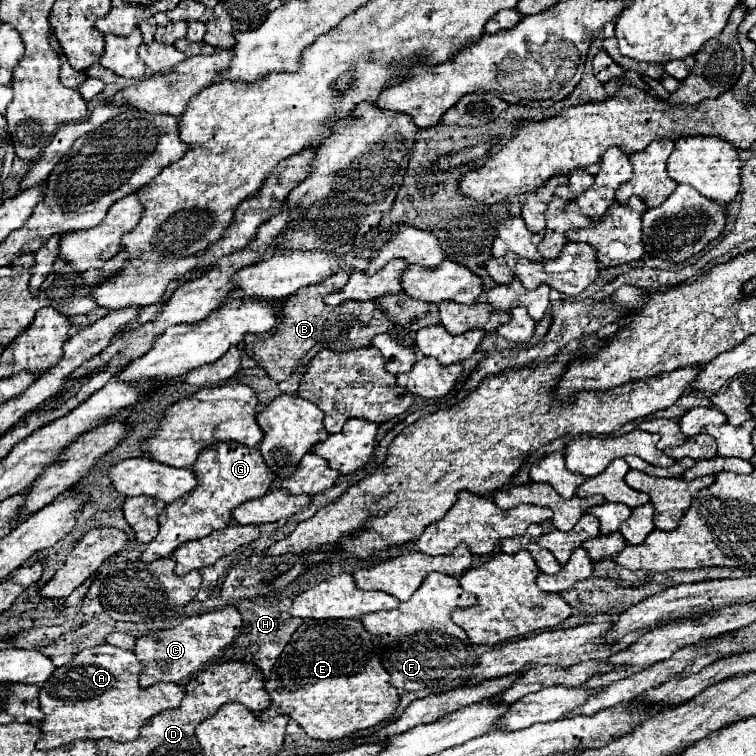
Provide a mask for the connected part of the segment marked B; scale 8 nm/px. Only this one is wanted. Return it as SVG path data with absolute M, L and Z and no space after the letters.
M336 272L328 280L312 286L300 288L294 296L289 296L282 302L280 308L280 322L276 328L264 332L264 334L248 334L244 338L244 350L250 358L254 358L266 372L282 382L288 380L292 372L296 372L300 366L304 366L316 352L322 348L336 350L336 352L348 352L354 348L364 348L372 344L372 338L376 334L392 334L402 346L414 348L416 342L412 334L394 324L386 312L376 304L376 300L344 300L340 306L328 306L326 298L339 292L348 282L348 272Z

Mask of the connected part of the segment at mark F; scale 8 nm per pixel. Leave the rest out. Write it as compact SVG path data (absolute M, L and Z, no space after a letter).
M432 572L408 602L394 610L372 612L362 618L364 628L372 636L372 644L390 674L390 684L402 690L418 688L456 688L470 676L474 668L472 644L462 628L458 628L450 614L458 608L476 606L476 596L462 590L458 578Z

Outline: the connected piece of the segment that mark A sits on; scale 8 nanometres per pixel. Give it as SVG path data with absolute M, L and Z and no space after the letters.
M102 644L90 650L82 650L72 658L72 662L56 668L52 680L40 688L40 710L44 712L44 720L40 730L44 732L42 740L38 740L36 748L48 752L62 746L70 746L74 740L102 740L110 738L114 742L134 742L140 736L140 728L158 712L178 708L184 698L184 688L180 684L154 684L150 688L142 688L138 678L144 666L130 650L122 650L110 644Z

